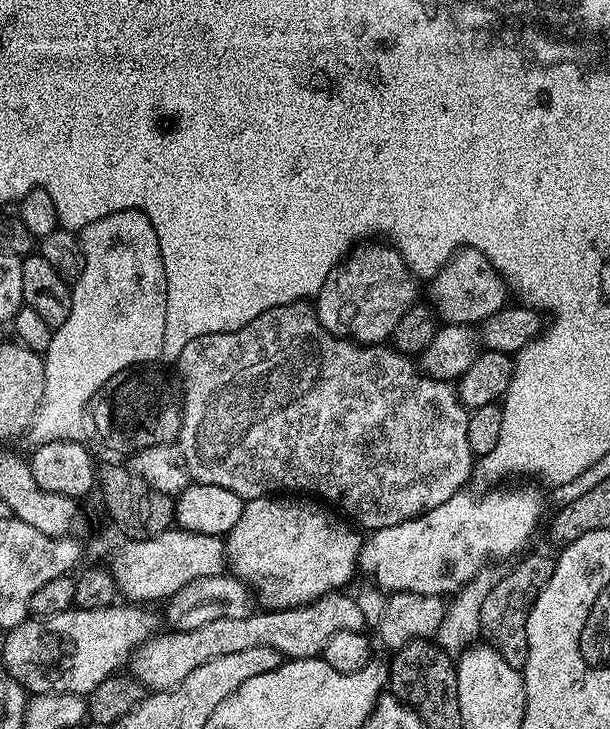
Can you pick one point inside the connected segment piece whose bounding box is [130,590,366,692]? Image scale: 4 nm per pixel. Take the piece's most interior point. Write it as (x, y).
(163, 662)

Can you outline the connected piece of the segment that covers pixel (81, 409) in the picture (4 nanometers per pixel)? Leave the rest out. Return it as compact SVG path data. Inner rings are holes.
M136 208L122 210L121 212L110 214L106 218L100 218L98 222L90 222L90 226L86 226L84 231L79 233L79 238L80 248L84 251L84 269L82 274L72 284L70 318L66 318L66 322L62 322L62 326L53 331L50 346L42 354L44 362L44 393L42 394L42 402L32 419L32 425L28 427L26 433L27 439L32 439L31 443L33 445L58 442L59 440L83 441L85 439L84 428L86 432L88 405L96 397L96 392L102 390L102 386L106 386L106 382L110 382L110 378L114 378L114 374L127 372L129 368L137 366L151 365L162 357L162 338L166 338L166 290L168 287L166 286L166 270L164 269L162 254L158 246L158 234L154 230L150 218L145 212L139 212Z

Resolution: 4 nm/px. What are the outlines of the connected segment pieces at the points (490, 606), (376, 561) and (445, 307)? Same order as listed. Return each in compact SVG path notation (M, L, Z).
M525 555L521 564L516 564L505 576L497 579L490 591L486 594L486 602L482 602L480 615L480 630L483 639L491 644L496 651L510 662L510 666L523 669L528 653L526 642L526 618L546 582L552 577L553 557Z
M524 482L521 488L500 488L497 492L488 492L479 500L471 496L468 490L454 494L442 506L427 508L420 515L406 522L398 522L394 526L377 528L372 536L363 541L360 550L361 573L369 576L371 583L385 593L413 592L414 594L430 594L441 598L451 597L473 580L478 573L485 571L487 560L500 560L503 556L512 556L515 552L523 553L540 519L544 516L544 496L532 482Z
M465 246L440 269L439 274L431 277L432 301L431 307L435 315L444 324L466 324L479 326L486 318L498 314L509 303L509 285L500 271L495 268L474 246Z

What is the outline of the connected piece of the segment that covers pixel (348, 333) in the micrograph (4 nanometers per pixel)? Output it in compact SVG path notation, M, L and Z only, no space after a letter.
M364 242L352 249L336 267L330 270L326 282L322 282L322 290L314 297L316 316L326 330L335 336L344 336L357 344L384 344L391 341L394 326L418 303L416 296L417 277L413 276L408 263L402 258L397 248L387 242Z

